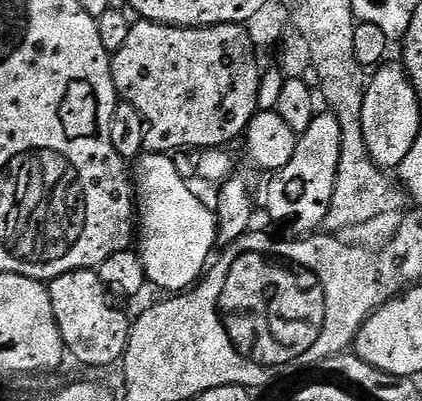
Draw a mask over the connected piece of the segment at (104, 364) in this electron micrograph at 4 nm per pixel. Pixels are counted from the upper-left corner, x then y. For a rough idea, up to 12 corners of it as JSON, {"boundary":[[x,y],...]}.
{"boundary":[[99,271],[48,284],[65,349],[119,365],[132,332]]}

